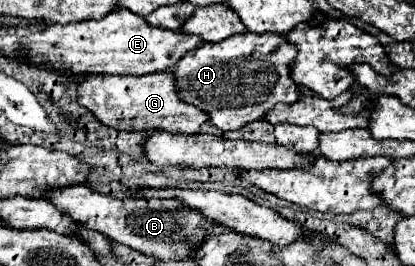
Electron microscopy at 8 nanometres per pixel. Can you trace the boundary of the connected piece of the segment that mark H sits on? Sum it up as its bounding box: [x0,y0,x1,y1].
[171,33,301,131]

